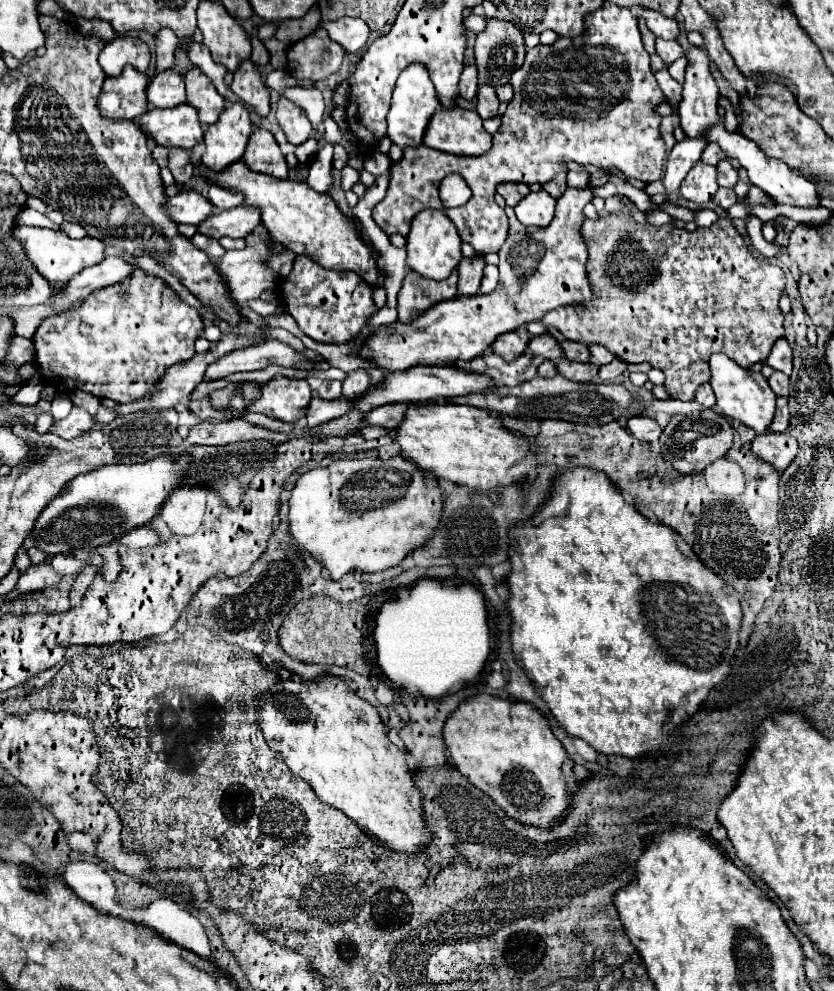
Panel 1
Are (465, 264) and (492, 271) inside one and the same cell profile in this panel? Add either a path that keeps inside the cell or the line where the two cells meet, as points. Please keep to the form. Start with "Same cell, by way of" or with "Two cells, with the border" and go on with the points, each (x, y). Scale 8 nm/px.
Two cells, with the border (479, 295), (479, 289), (483, 278), (483, 271), (487, 264)

